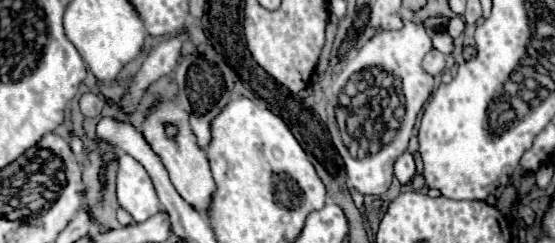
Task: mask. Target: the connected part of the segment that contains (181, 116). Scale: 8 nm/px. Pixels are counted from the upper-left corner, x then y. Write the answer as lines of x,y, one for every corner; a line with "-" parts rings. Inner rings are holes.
162,103
148,115
148,119
142,125
142,133
144,133
146,141
152,145
152,149
160,155
164,167
168,169
170,181
176,187
176,191
180,193
180,197
188,205
192,205
200,215
208,217
208,211
212,205
212,195
216,191
216,183
210,173
206,153
196,145
196,141
192,141
192,129
188,129
188,115
182,109
178,109
174,103
166,103
166,105
-
164,121
176,121
176,125
180,125
180,137
176,137
176,141
168,141
168,137
164,137

